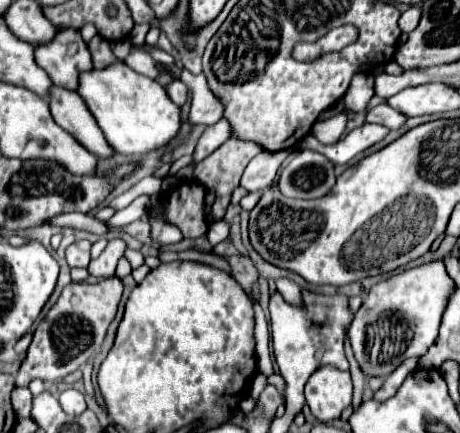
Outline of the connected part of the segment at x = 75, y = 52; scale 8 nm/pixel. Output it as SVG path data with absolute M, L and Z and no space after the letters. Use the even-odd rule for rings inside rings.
M59 28L55 38L35 46L35 62L43 68L55 86L75 90L79 74L91 70L91 54L79 30Z

